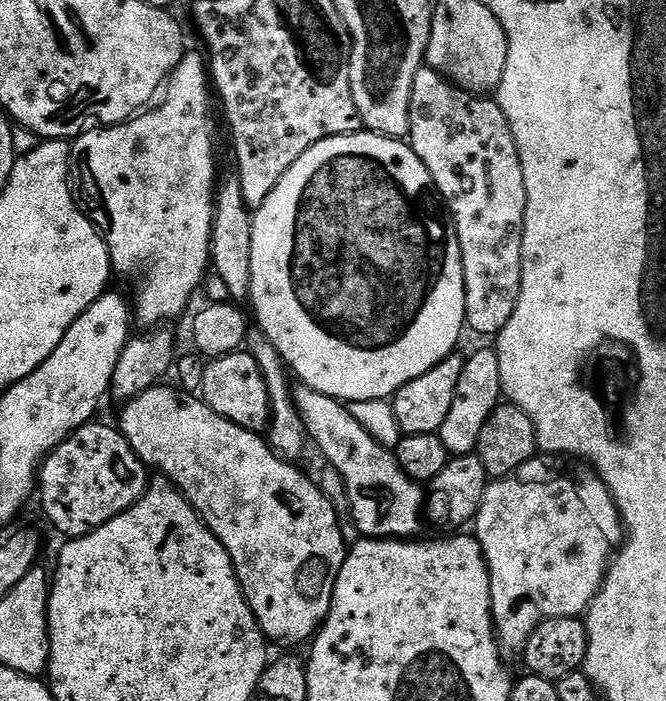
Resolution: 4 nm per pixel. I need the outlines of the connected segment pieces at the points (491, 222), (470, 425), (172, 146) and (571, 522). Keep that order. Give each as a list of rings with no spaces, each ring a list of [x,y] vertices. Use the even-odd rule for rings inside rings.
[[[422,66],[414,74],[414,86],[410,90],[410,126],[408,136],[412,149],[422,158],[430,178],[436,183],[436,190],[444,201],[456,228],[458,246],[462,254],[462,274],[466,306],[464,319],[467,327],[480,336],[495,338],[514,318],[522,286],[522,234],[526,218],[526,182],[522,178],[522,162],[518,158],[518,146],[495,99],[480,94],[465,92],[451,80]]]
[[[495,347],[480,348],[471,357],[465,359],[462,378],[458,378],[458,390],[454,398],[454,406],[450,406],[450,414],[446,414],[446,422],[442,422],[439,436],[446,450],[453,457],[475,453],[478,434],[482,434],[482,426],[486,426],[486,418],[501,403],[500,367]]]
[[[186,54],[180,59],[180,65],[172,71],[166,81],[166,91],[162,99],[155,106],[141,111],[122,124],[110,124],[93,128],[91,132],[83,132],[81,136],[71,141],[68,153],[68,185],[72,191],[74,202],[80,212],[87,218],[106,242],[108,253],[112,259],[112,270],[117,277],[133,276],[136,279],[136,304],[134,300],[134,320],[144,326],[160,326],[164,320],[172,320],[184,312],[192,292],[201,291],[206,277],[210,272],[210,253],[212,251],[212,214],[216,209],[214,193],[218,183],[216,176],[216,140],[212,137],[212,108],[208,105],[210,96],[210,76],[205,70],[203,57],[196,54]]]
[[[496,478],[489,483],[485,490],[484,497],[481,500],[480,509],[477,510],[474,519],[474,535],[476,541],[480,543],[484,551],[484,560],[488,563],[488,573],[490,574],[490,598],[492,599],[492,626],[496,630],[496,639],[501,649],[516,648],[523,649],[530,634],[541,624],[543,620],[551,620],[558,616],[574,616],[583,617],[588,611],[588,607],[592,605],[592,600],[600,592],[600,588],[604,584],[604,575],[608,573],[608,565],[610,563],[610,551],[604,544],[600,544],[600,536],[596,532],[592,532],[592,516],[588,513],[586,505],[580,501],[580,496],[576,493],[576,488],[568,480],[536,480],[533,484],[527,484],[524,480],[516,480],[520,478]],[[568,570],[570,575],[567,578],[559,578],[559,572]]]

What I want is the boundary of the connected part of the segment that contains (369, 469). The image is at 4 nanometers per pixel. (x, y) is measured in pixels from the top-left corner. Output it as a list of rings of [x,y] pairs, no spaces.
[[[297,383],[292,388],[293,402],[297,413],[301,416],[302,426],[307,432],[307,439],[328,459],[328,464],[340,475],[344,483],[344,492],[348,495],[348,508],[352,511],[352,520],[356,523],[359,535],[364,538],[412,538],[422,524],[422,513],[425,511],[426,492],[421,485],[408,477],[398,466],[393,449],[383,448],[385,445],[375,440],[371,434],[354,418],[351,407],[343,400],[336,400],[332,396],[323,396],[309,384]]]

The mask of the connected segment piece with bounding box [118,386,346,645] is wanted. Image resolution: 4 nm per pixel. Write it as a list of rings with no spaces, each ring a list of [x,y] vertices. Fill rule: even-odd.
[[[157,386],[146,390],[142,394],[135,396],[133,400],[127,401],[120,412],[118,427],[120,433],[126,438],[128,445],[134,450],[134,454],[149,469],[161,468],[163,479],[168,480],[179,492],[194,506],[194,510],[200,515],[200,521],[215,534],[218,542],[226,546],[226,550],[232,559],[232,565],[236,571],[236,577],[240,583],[240,588],[244,591],[246,602],[250,610],[256,616],[258,626],[264,631],[265,640],[276,644],[304,644],[315,637],[319,632],[321,624],[328,617],[328,611],[332,605],[332,591],[336,585],[336,575],[340,573],[340,567],[346,555],[346,543],[344,544],[344,532],[340,529],[340,520],[336,517],[336,508],[324,497],[324,492],[303,472],[295,463],[277,455],[275,449],[271,447],[269,441],[259,432],[251,432],[226,418],[222,414],[214,414],[210,406],[205,404],[199,395],[181,390],[179,387],[164,388]]]

